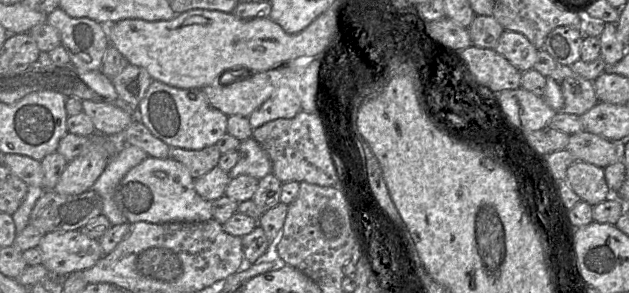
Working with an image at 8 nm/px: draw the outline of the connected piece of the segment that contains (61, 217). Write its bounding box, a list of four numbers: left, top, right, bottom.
[29,189,103,234]

